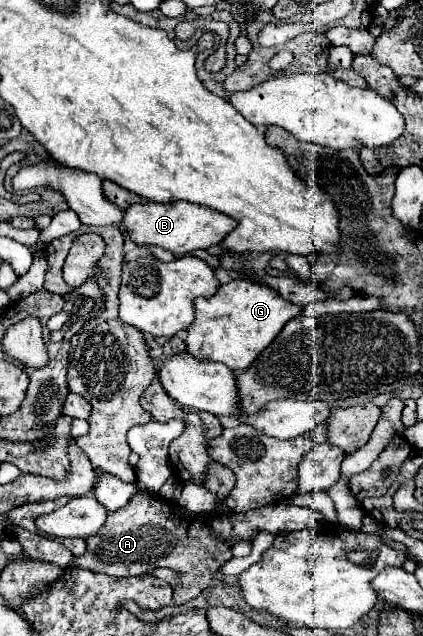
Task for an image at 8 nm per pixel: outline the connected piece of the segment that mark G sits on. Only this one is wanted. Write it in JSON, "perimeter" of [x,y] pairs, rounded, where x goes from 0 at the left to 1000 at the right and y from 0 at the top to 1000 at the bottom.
{"perimeter":[[[546,440],[518,450],[499,469],[461,472],[461,503],[442,516],[442,553],[456,563],[527,569],[551,585],[574,585],[664,522],[669,509],[712,491],[707,481],[669,472],[645,453],[593,443]]]}

